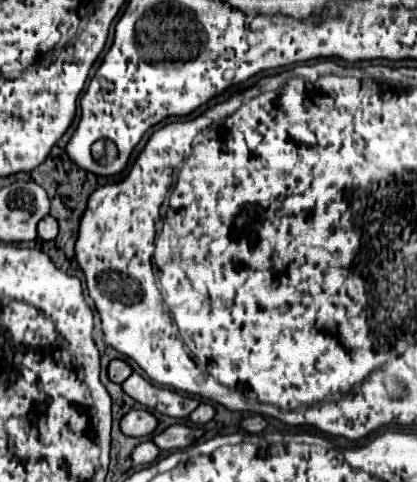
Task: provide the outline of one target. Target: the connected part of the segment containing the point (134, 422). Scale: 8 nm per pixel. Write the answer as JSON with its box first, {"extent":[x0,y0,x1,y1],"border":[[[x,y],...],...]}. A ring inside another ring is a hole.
{"extent":[120,410,158,436],"border":[[[130,410],[122,422],[120,428],[126,436],[148,436],[154,432],[154,428],[158,426],[158,420],[152,412],[148,410]]]}

